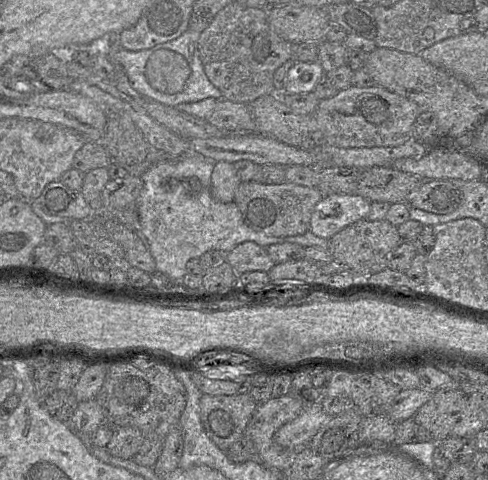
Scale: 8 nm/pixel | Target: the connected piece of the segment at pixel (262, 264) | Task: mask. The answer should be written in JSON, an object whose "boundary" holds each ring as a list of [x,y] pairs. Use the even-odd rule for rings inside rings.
{"boundary":[[[252,241],[237,245],[228,253],[227,262],[238,276],[252,271],[268,273],[275,265],[266,248]]]}

